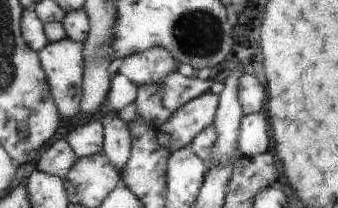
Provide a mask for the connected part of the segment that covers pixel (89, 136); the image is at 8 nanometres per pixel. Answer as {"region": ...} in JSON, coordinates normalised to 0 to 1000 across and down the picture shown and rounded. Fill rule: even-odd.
{"region":[[[269,567],[257,596],[234,606],[195,663],[234,764],[287,750],[311,712],[311,587]]]}

